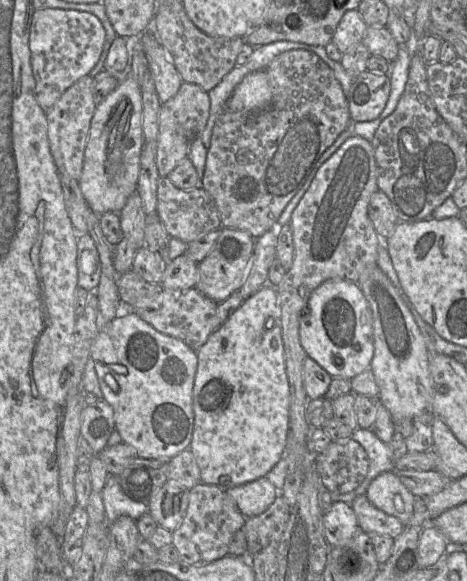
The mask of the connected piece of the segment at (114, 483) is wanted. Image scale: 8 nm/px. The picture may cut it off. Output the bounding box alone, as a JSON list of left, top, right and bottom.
[101,475,148,524]

